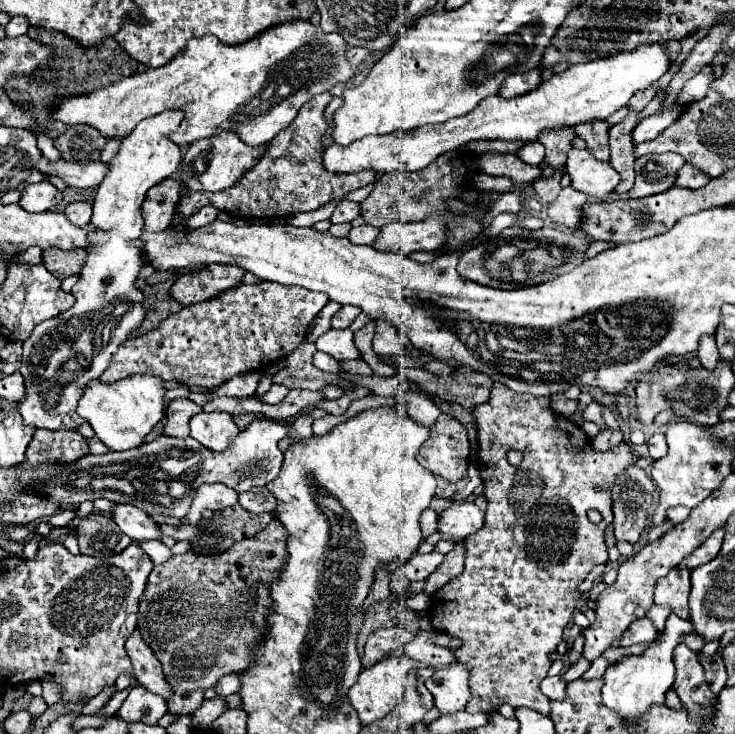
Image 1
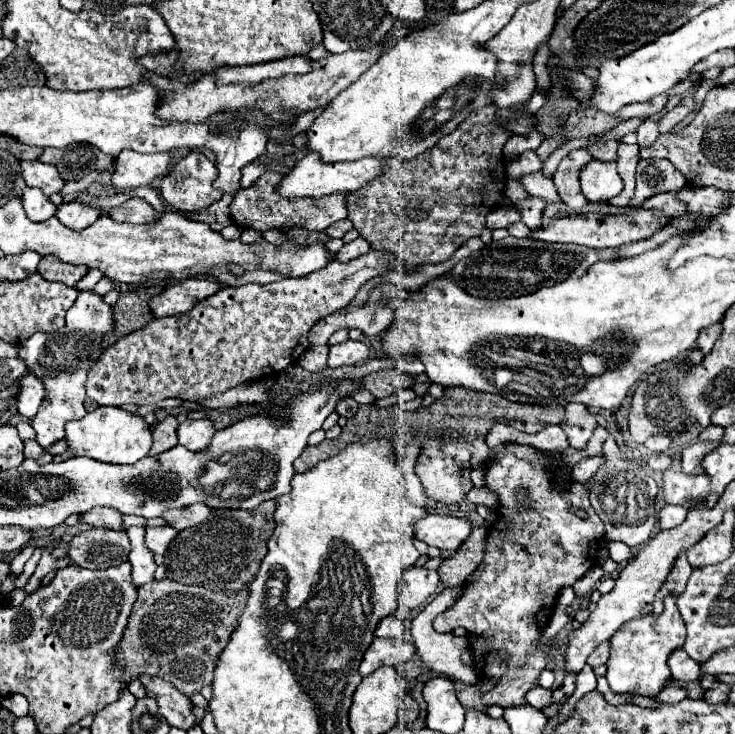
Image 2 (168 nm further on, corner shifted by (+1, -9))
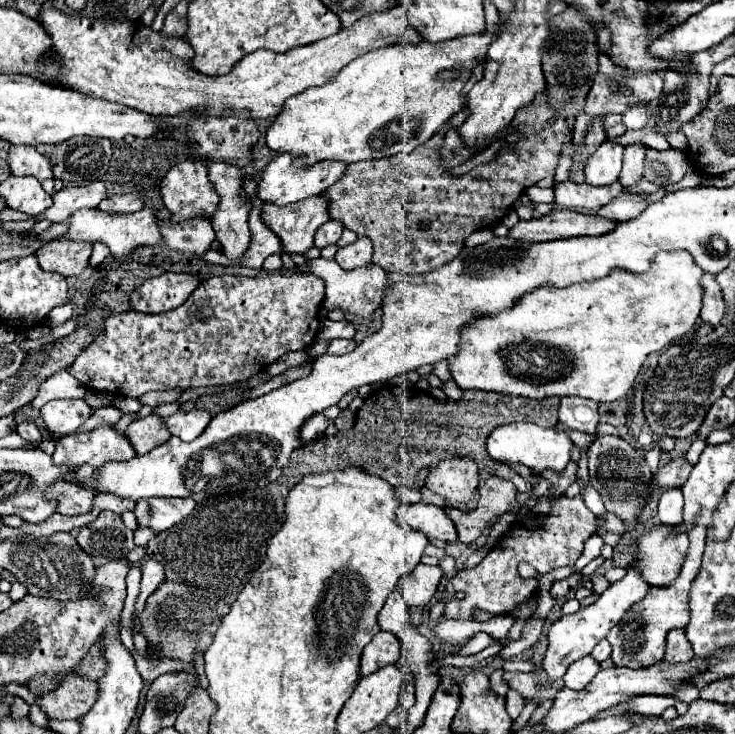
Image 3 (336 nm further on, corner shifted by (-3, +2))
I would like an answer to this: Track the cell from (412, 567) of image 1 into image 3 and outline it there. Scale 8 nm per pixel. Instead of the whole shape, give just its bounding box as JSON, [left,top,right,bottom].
[401,563,443,607]

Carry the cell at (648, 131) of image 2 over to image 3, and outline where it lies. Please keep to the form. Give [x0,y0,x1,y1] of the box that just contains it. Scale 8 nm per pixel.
[619,143,645,187]

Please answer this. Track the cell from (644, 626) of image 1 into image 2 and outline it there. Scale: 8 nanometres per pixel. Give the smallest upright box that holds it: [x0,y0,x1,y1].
[587,642,610,668]

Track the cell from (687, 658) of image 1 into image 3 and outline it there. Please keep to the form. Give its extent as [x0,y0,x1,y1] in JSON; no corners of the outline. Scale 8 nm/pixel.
[665,629,693,663]

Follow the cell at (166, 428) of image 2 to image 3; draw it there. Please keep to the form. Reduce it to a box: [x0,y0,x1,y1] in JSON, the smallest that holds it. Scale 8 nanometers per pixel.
[125,415,171,455]

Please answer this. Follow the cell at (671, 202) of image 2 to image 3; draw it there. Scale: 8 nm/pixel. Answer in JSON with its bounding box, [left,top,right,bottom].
[597,193,647,221]

